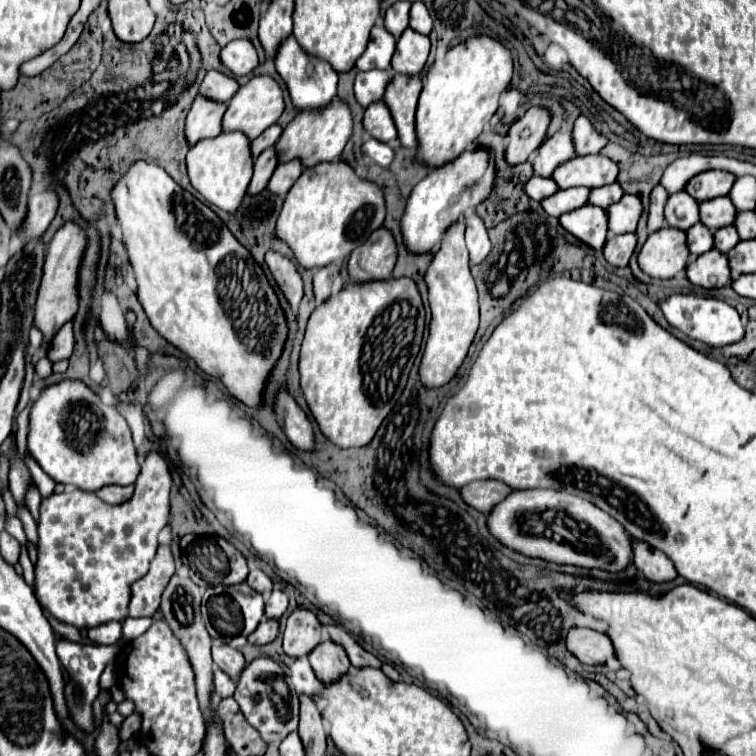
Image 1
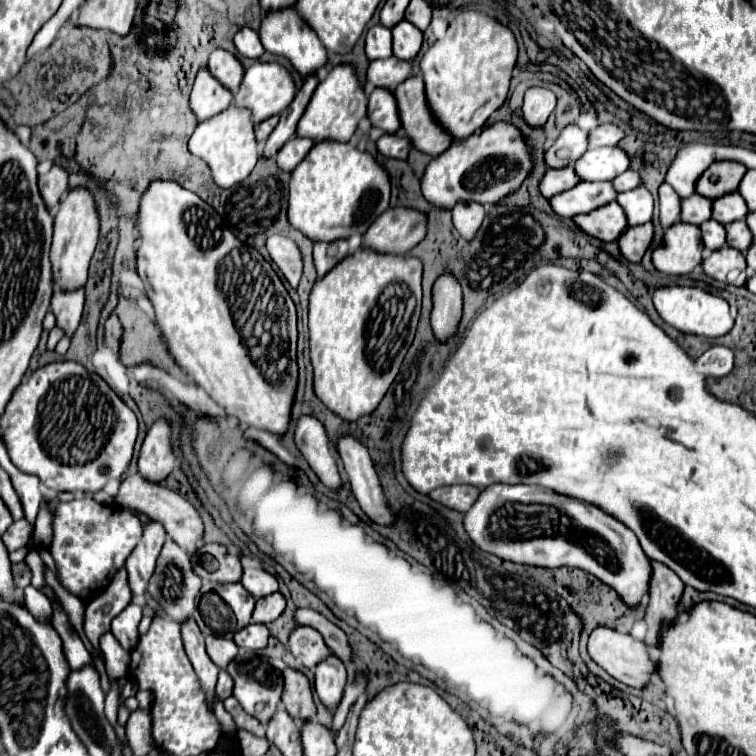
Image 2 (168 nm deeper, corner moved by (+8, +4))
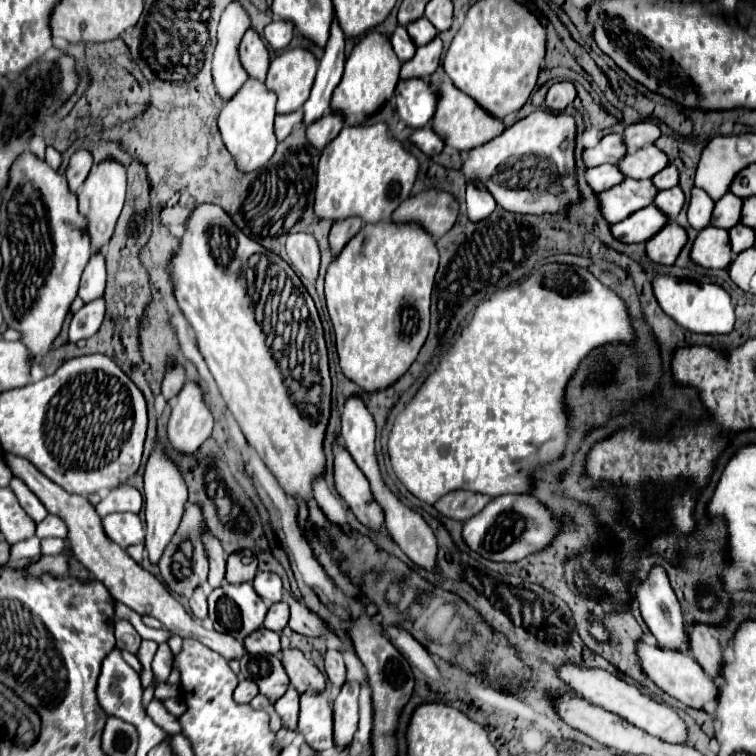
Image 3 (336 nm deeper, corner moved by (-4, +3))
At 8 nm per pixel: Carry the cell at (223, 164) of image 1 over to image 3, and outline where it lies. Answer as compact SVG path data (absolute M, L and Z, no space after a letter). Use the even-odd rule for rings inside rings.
M248 78L244 86L226 102L226 106L220 112L218 126L222 140L236 160L236 166L242 172L252 172L262 166L272 158L276 150L276 134L274 134L274 116L276 116L276 94L264 86L262 80Z

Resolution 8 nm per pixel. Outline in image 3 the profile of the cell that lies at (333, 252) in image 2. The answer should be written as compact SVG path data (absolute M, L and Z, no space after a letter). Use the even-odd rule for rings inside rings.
M344 218L344 222L334 222L330 230L332 254L338 254L346 246L346 242L360 230L360 226L360 218Z

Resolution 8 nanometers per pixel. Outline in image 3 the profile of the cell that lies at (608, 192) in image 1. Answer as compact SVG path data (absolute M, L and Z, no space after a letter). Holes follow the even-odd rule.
M670 164L670 166L666 166L660 174L656 174L652 180L654 180L654 184L656 184L660 190L674 188L674 186L678 186L678 182L680 182L680 172L678 172L678 168L676 168L674 164Z

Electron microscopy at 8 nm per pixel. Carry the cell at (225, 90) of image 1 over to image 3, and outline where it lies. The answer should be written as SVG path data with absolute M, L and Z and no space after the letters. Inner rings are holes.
M250 28L242 38L240 60L252 78L258 78L258 80L266 78L266 72L270 66L270 52L264 38L254 28Z

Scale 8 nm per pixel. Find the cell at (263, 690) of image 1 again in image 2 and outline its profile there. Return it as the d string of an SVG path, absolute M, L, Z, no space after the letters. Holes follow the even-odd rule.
M240 649L240 653L230 661L226 671L234 679L234 697L238 699L240 707L252 717L256 717L262 725L272 721L272 717L276 715L280 707L280 695L282 695L282 685L284 685L282 673L272 665L272 659L258 651Z

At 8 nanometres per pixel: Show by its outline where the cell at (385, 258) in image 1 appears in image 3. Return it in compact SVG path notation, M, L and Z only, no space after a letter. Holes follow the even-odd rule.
M426 190L406 198L392 214L394 222L420 222L434 240L444 236L460 212L458 200L444 190Z

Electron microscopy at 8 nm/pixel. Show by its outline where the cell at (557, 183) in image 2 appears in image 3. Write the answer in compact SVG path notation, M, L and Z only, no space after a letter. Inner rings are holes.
M604 164L604 166L590 168L586 172L586 180L596 192L604 192L604 190L620 184L624 180L624 176L620 174L620 168L616 164Z

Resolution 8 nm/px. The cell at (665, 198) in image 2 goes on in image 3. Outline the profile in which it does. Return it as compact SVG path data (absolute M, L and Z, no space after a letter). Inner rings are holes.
M692 188L692 198L690 198L690 204L688 204L688 222L696 230L704 230L710 224L712 210L714 210L712 198L704 190Z

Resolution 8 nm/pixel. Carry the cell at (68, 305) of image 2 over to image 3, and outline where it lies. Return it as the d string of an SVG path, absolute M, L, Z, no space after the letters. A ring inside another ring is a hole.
M94 252L80 282L78 296L84 302L90 302L94 298L100 298L104 294L106 286L106 266L104 266L104 252Z

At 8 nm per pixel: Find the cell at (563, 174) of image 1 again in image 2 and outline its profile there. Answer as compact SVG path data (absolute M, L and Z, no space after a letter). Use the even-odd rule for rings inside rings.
M620 147L588 149L580 161L574 163L574 171L582 181L612 181L630 167L630 157Z

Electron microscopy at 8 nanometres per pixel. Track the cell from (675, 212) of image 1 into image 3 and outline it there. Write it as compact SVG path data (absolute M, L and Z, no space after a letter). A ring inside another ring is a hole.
M728 192L722 200L716 202L710 224L716 228L730 230L732 226L736 226L740 222L740 210L742 210L742 198Z

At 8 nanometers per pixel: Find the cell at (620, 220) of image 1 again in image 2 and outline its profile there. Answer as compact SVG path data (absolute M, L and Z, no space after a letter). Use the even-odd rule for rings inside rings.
M636 187L628 193L620 193L616 201L624 209L628 227L642 225L642 223L648 223L652 219L654 199L646 187Z

